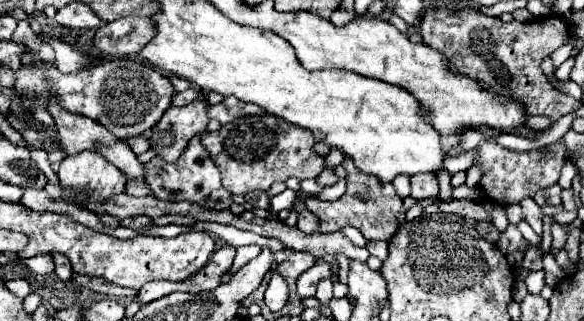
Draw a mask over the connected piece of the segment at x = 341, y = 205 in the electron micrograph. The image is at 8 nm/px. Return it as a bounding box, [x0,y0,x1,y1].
[307,158,403,240]

